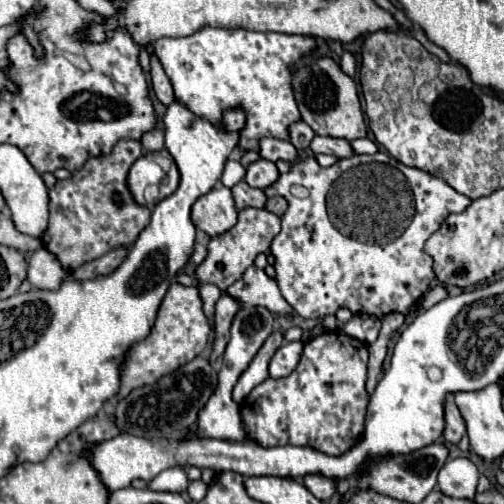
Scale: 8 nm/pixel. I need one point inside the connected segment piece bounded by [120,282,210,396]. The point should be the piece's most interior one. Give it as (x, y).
(181, 331)

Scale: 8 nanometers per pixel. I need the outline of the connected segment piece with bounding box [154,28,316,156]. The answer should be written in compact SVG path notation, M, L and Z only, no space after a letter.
M202 28L200 32L192 34L192 36L186 36L186 38L160 38L154 42L154 56L160 60L172 88L174 88L174 96L180 104L184 104L186 108L190 108L196 116L208 120L210 124L220 124L222 122L222 114L232 110L232 108L242 108L244 114L246 114L246 122L244 122L244 128L240 130L240 140L238 140L238 152L240 156L244 156L248 150L260 150L260 138L264 136L272 136L272 138L278 138L278 140L290 140L288 136L288 126L298 122L300 120L300 112L298 112L298 104L294 100L294 90L292 90L292 72L290 72L290 66L294 66L302 56L306 54L312 54L316 50L316 40L312 36L300 36L300 34L280 34L280 32L256 32L256 30L246 30L246 28L234 28L234 30L228 30L228 28Z

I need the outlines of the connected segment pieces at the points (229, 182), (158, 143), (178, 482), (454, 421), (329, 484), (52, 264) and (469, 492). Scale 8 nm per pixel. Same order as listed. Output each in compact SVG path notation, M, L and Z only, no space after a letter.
M228 160L226 168L224 168L224 174L222 174L222 184L232 188L240 180L244 180L244 176L246 176L246 168L238 160Z
M148 130L146 134L142 134L140 138L140 144L144 148L144 152L156 152L156 150L162 150L164 144L162 144L162 130Z
M174 466L174 468L160 472L156 478L152 478L148 488L156 490L156 492L186 492L188 476L186 476L184 468Z
M452 396L444 398L444 422L446 422L444 440L452 442L452 444L460 442L460 438L466 434L466 424L464 424L464 420L462 420L454 400L452 400Z
M306 474L306 476L302 478L302 482L304 482L304 486L306 486L316 498L320 498L320 500L330 500L330 496L332 496L334 490L336 490L336 484L334 484L330 478L322 476L322 474Z
M40 248L32 254L28 262L28 280L32 286L42 290L54 290L66 278L66 270L58 264L56 256L50 256L46 248Z
M468 458L448 460L438 472L438 486L450 498L474 498L478 468Z

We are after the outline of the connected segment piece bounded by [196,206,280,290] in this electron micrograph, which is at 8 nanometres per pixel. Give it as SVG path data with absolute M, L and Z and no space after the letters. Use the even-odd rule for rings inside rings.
M242 208L238 210L238 222L224 234L208 238L208 254L204 262L196 268L196 278L200 284L216 284L220 290L232 286L242 272L254 264L254 258L260 252L266 252L272 244L272 238L280 232L280 218L266 208Z

